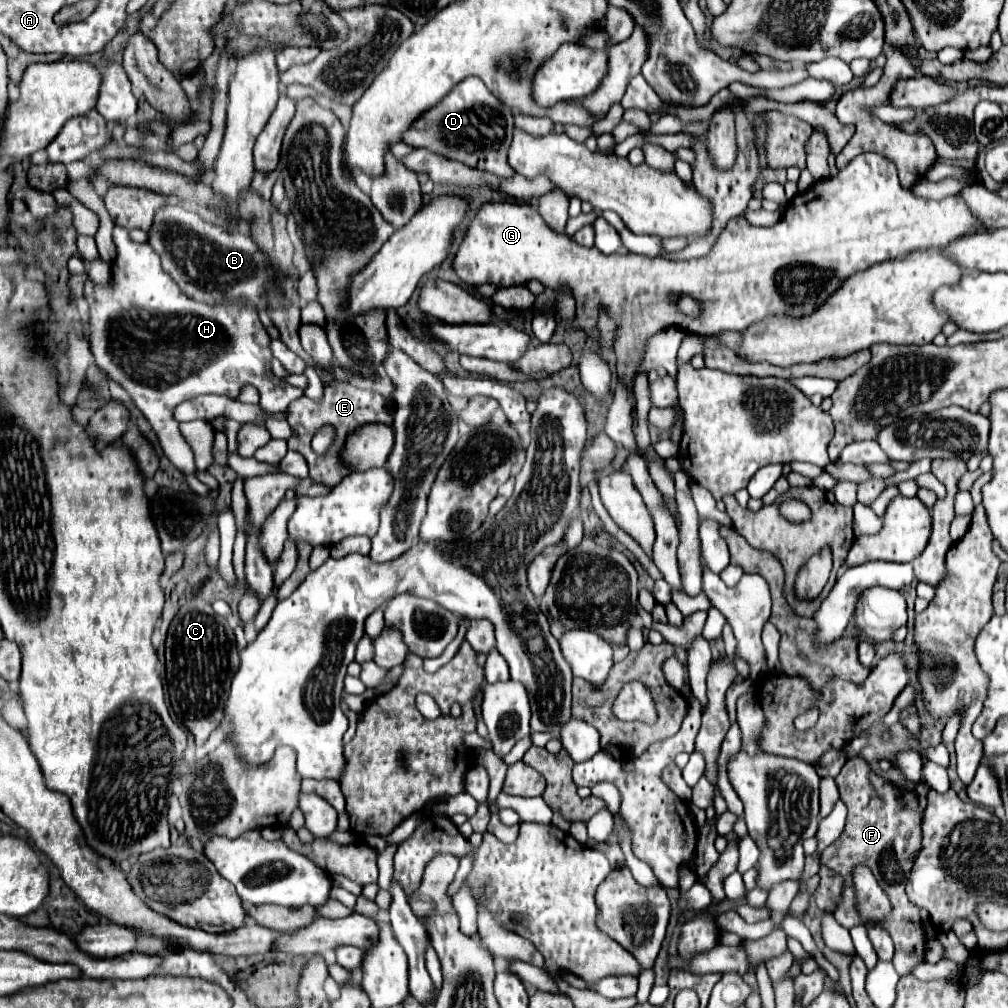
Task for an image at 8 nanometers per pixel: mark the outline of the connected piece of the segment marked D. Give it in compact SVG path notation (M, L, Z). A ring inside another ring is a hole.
M480 78L462 80L440 104L422 114L410 130L404 134L404 142L416 148L428 148L440 156L460 160L470 168L488 170L502 178L514 176L514 170L506 162L506 154L512 140L512 112L502 106L494 94L482 84Z

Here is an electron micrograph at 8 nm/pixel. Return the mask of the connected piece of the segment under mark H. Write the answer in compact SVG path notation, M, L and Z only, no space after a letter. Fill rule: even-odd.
M120 226L114 228L114 244L118 250L116 260L112 262L110 282L106 286L98 286L96 282L84 282L84 298L88 302L88 332L90 332L90 350L96 358L96 366L108 374L110 380L118 382L134 400L134 404L142 410L142 414L152 424L154 432L160 438L160 446L170 462L186 472L194 474L194 454L188 442L180 436L178 422L174 422L174 406L188 398L200 394L224 394L236 398L244 384L252 384L260 390L260 406L266 412L282 412L290 406L290 402L298 400L304 392L300 388L288 386L282 382L278 386L276 376L272 372L272 350L270 336L262 322L258 320L258 312L248 304L222 304L208 306L186 298L176 284L170 284L170 278L160 266L160 258L148 244L132 242L128 230ZM138 310L154 312L158 316L138 316Z

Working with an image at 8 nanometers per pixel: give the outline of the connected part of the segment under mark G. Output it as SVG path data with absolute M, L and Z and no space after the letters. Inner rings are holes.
M860 154L856 156L844 170L840 170L840 174L836 178L826 178L826 180L818 180L814 184L814 190L806 190L806 192L800 192L796 194L784 208L782 212L782 218L780 222L776 222L774 226L752 226L744 216L736 216L732 218L726 228L722 230L722 234L718 236L716 244L714 244L714 250L710 250L708 256L702 256L702 258L692 258L692 260L684 260L684 262L674 262L674 260L666 260L666 258L650 258L650 256L644 256L644 254L602 254L596 246L592 248L586 248L586 246L578 246L570 236L566 234L558 234L554 230L550 230L544 222L544 218L538 214L538 210L530 204L516 204L516 202L486 202L480 206L480 210L476 212L474 220L470 222L470 226L466 228L466 234L464 234L464 240L456 252L456 256L452 258L452 268L454 272L458 274L458 278L462 282L468 282L468 284L496 284L496 286L514 286L514 284L526 284L530 280L538 280L542 282L544 286L552 288L554 294L560 294L564 288L570 290L570 294L574 296L576 300L576 306L580 310L580 324L590 328L594 324L594 316L596 316L596 310L600 304L608 306L608 310L614 312L614 316L618 316L620 320L620 336L618 340L614 342L614 352L616 352L616 374L618 374L618 380L624 380L628 384L628 390L632 390L632 380L638 372L638 366L642 362L642 354L644 354L644 348L646 348L646 342L648 338L652 338L656 332L664 330L664 328L670 328L670 326L678 326L690 334L702 334L702 336L708 336L708 334L720 334L720 332L728 332L728 330L734 330L734 332L742 332L746 330L750 324L766 318L766 316L772 316L772 314L786 314L786 316L806 316L806 314L812 314L820 304L826 302L826 298L830 298L830 294L838 288L838 284L842 280L846 280L850 274L858 272L858 270L866 270L868 266L876 264L876 262L882 262L882 260L898 260L898 258L906 258L906 254L914 252L914 250L926 250L926 248L944 248L946 244L950 244L952 240L964 236L964 234L970 234L974 230L984 230L980 220L974 218L968 210L968 206L962 202L962 198L958 196L950 196L950 198L944 198L944 200L924 200L924 198L916 198L910 190L904 190L898 182L898 174L896 174L896 168L880 154ZM670 292L676 292L676 294L690 294L694 298L698 298L702 302L702 314L698 318L690 318L690 316L684 316L684 314L678 314L678 310L668 302L668 294Z

